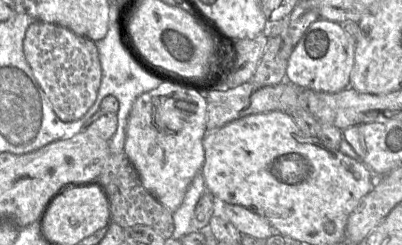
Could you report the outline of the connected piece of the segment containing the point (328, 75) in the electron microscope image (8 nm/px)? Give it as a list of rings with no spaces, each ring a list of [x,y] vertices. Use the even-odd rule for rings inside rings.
[[[317,19],[293,48],[286,68],[286,80],[316,92],[337,93],[349,87],[354,65],[355,40],[337,22]]]

